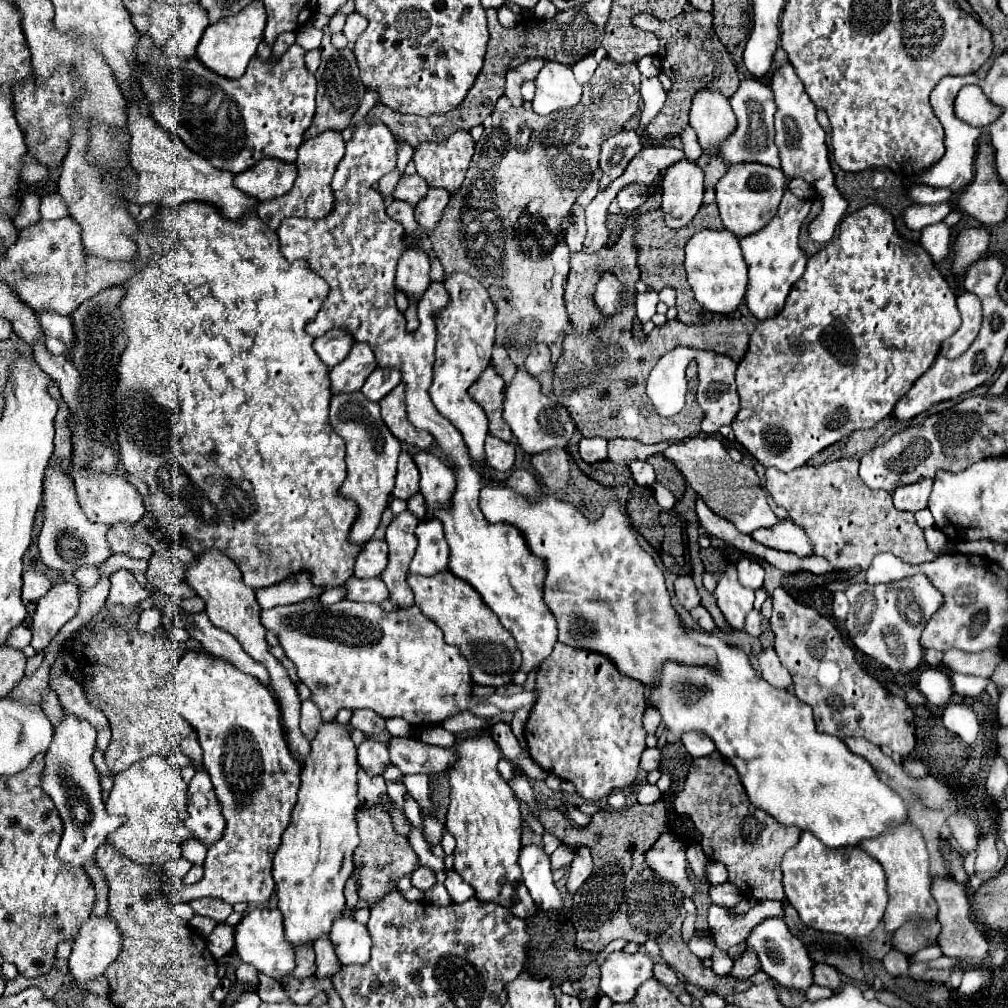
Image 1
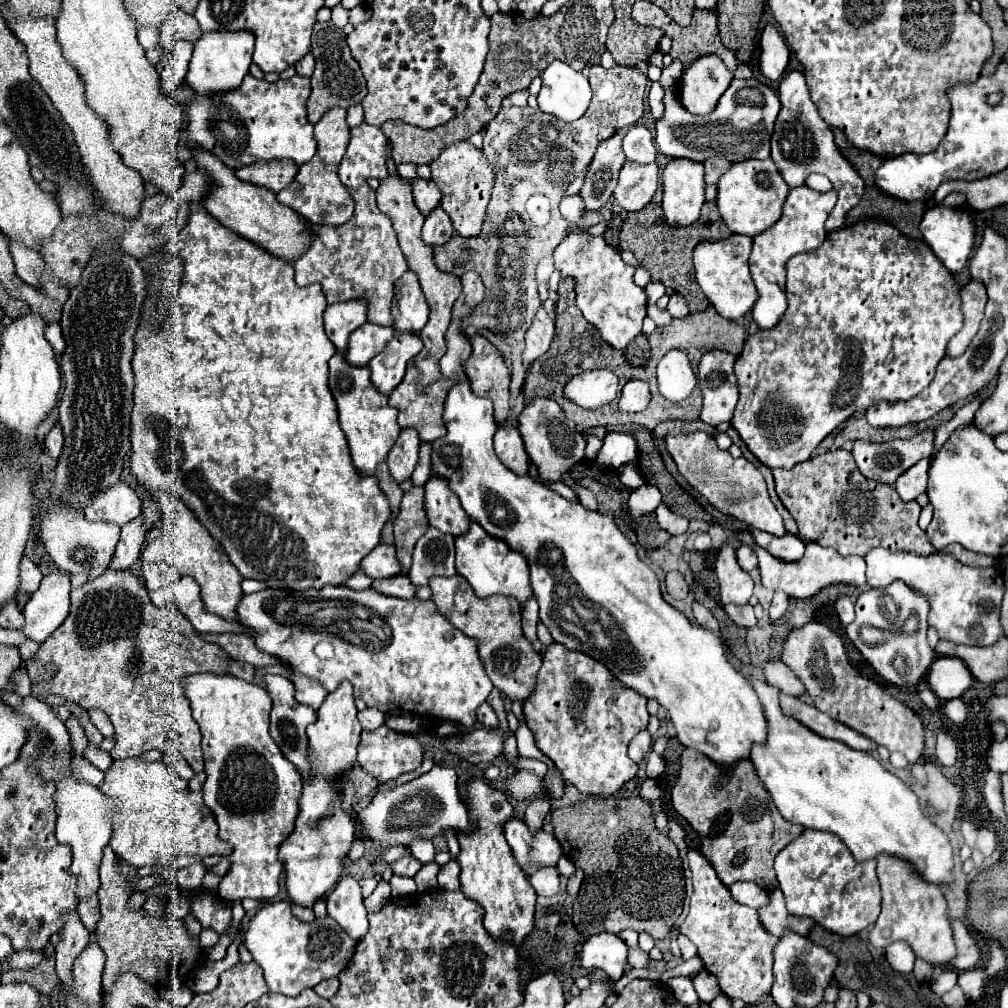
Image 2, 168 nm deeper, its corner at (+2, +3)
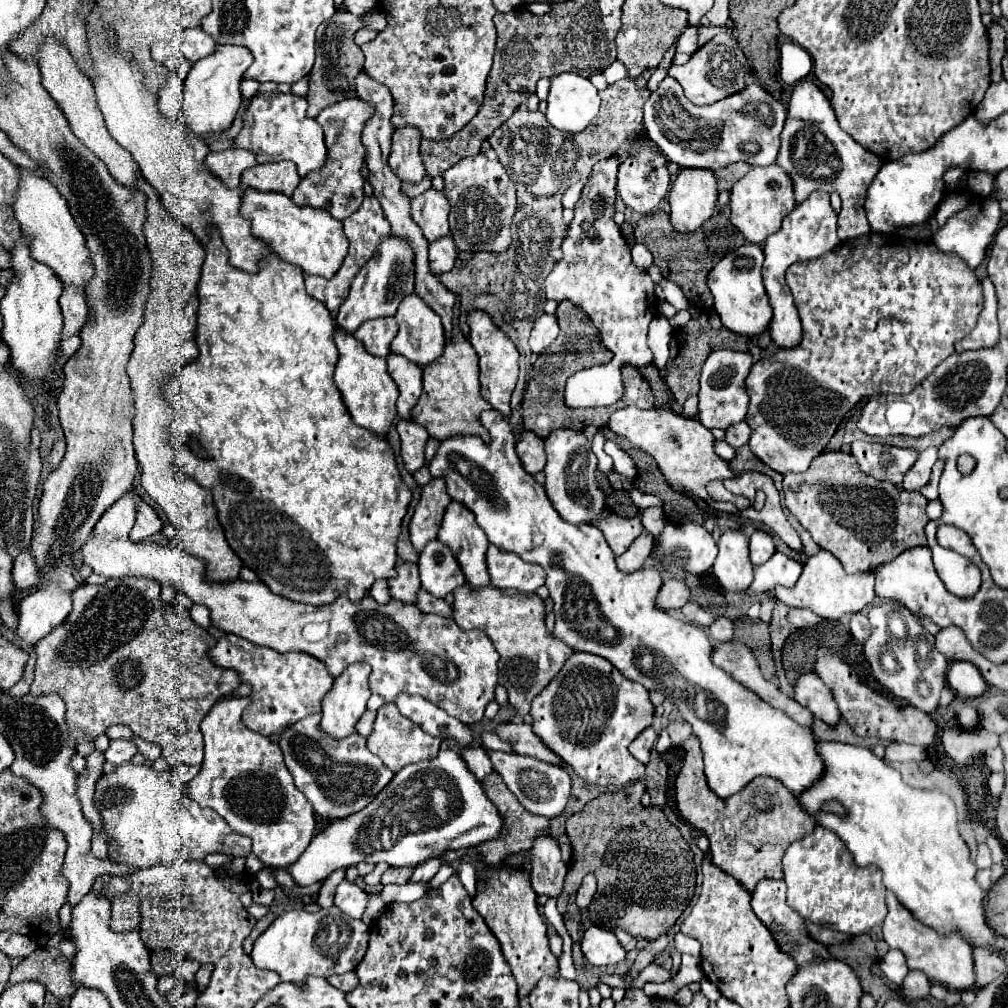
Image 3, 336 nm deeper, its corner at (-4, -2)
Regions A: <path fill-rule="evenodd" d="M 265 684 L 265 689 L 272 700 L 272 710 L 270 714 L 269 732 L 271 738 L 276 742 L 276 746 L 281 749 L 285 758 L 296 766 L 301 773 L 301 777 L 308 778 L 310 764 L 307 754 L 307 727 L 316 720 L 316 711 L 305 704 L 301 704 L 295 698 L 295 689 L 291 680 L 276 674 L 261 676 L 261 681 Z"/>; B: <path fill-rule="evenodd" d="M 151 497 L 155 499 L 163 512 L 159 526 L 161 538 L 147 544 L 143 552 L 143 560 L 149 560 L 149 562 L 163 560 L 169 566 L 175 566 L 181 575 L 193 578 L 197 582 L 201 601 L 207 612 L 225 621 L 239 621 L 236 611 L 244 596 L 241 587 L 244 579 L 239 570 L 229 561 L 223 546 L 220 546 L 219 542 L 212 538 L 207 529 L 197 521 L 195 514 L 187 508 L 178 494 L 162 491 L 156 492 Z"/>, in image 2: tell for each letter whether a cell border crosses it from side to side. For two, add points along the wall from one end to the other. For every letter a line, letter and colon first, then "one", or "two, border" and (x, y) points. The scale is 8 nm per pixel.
A: one
B: one

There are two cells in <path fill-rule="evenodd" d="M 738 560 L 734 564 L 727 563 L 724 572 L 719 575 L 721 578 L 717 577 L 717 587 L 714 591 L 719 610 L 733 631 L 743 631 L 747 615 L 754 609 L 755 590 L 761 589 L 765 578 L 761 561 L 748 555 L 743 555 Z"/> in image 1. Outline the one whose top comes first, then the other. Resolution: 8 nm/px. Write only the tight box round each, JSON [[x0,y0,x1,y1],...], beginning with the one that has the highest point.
[[735,555,765,589],[714,563,755,631]]

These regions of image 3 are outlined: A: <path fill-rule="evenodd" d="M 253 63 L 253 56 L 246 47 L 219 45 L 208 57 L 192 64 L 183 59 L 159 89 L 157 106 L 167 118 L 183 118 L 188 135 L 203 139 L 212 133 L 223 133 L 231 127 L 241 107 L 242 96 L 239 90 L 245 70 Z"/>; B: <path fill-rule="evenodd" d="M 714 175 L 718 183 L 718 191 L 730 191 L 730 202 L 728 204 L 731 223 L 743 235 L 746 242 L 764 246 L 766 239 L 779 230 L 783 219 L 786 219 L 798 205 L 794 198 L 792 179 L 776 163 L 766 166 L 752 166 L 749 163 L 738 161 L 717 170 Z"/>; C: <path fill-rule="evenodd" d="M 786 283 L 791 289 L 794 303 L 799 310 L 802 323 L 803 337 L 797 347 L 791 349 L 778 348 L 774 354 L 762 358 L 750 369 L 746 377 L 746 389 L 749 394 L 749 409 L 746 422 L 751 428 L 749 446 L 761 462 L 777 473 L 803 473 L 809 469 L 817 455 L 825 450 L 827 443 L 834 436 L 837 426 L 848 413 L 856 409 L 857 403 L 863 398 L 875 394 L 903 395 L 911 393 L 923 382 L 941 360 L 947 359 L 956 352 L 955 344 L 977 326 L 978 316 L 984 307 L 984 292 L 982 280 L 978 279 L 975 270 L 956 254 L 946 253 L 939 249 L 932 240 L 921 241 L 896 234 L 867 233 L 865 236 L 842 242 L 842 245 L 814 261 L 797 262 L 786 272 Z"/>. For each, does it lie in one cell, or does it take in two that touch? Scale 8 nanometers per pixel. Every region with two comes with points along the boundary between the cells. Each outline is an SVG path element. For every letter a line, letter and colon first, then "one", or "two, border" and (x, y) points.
A: two, border (192, 64), (183, 80), (181, 116)
B: two, border (752, 166), (732, 185), (730, 190)
C: one

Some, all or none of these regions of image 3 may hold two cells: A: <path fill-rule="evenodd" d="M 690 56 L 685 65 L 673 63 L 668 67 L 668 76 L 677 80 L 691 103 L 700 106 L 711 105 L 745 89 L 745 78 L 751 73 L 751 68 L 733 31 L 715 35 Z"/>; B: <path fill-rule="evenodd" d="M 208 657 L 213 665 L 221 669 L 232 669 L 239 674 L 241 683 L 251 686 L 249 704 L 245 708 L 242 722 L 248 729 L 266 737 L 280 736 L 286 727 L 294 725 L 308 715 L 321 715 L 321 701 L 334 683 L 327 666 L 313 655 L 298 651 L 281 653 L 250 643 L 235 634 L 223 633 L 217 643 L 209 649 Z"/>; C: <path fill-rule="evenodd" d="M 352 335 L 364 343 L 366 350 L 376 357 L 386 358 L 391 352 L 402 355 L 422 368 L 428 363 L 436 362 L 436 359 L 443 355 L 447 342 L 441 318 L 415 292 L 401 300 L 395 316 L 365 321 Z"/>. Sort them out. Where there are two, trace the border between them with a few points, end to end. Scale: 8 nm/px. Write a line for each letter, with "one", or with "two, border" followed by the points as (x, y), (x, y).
A: one
B: one
C: two, border (394, 316), (397, 332), (389, 345), (390, 351)

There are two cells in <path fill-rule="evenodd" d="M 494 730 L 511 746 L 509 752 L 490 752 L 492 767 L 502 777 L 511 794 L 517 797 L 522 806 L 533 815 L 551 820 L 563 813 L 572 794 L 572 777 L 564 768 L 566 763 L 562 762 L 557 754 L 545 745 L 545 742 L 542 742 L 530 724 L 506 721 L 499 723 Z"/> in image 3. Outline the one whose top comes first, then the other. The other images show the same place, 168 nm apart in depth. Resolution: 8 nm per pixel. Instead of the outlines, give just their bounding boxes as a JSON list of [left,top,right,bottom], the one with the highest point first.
[[495,722,566,767],[490,750,572,820]]

